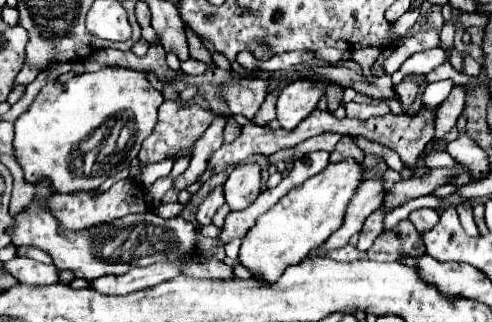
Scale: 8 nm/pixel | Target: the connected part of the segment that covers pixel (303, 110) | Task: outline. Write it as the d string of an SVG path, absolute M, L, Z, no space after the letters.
M294 81L286 85L276 103L276 119L282 129L292 131L302 119L306 119L320 101L322 91L312 81Z

